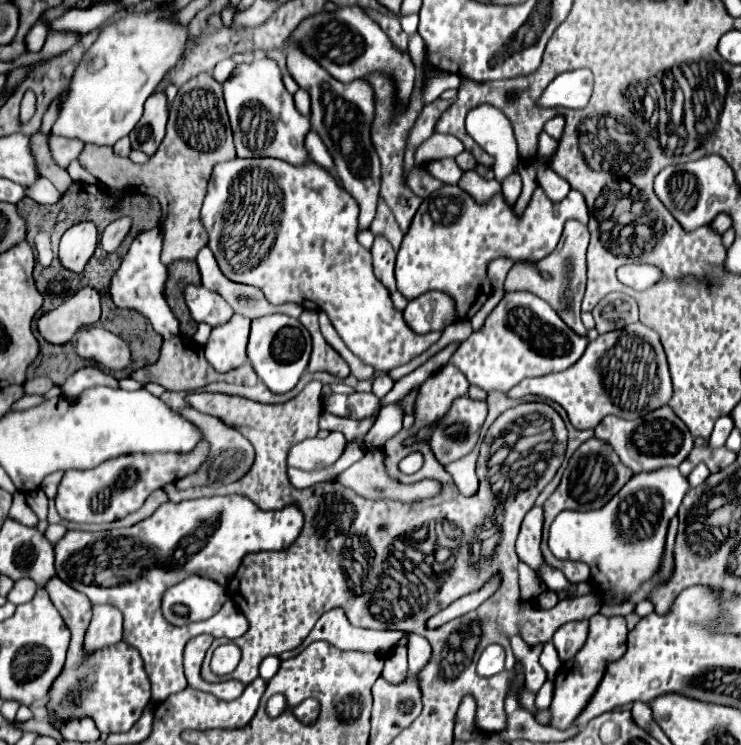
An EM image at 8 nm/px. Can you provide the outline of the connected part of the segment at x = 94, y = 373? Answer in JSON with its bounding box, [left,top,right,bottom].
[62,366,119,401]

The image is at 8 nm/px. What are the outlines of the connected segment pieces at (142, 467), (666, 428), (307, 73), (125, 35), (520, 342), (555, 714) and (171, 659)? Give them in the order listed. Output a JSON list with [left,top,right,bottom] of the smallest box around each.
[[56,443,208,523],[596,405,694,473],[288,47,380,229],[52,7,188,145],[450,291,588,393],[550,613,628,729],[54,495,304,703]]

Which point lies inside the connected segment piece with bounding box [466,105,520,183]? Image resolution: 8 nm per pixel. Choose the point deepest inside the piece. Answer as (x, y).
(486, 125)

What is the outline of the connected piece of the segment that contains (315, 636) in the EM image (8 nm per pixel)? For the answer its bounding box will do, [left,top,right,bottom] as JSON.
[280,609,404,659]

